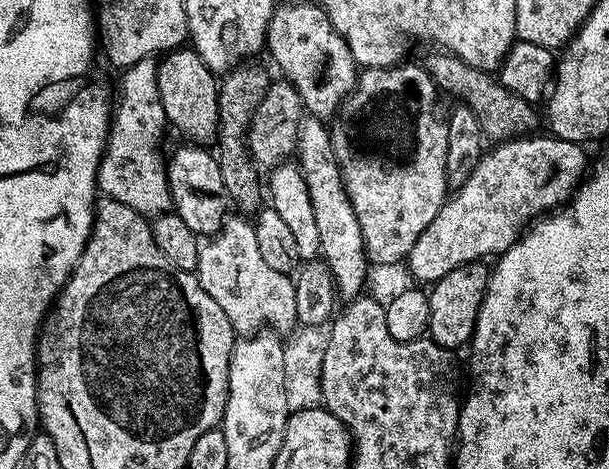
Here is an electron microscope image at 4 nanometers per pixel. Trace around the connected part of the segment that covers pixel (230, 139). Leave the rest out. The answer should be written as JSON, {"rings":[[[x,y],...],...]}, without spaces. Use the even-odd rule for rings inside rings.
{"rings":[[[243,63],[230,70],[218,82],[219,87],[219,131],[217,134],[217,156],[221,167],[221,179],[227,188],[227,196],[243,209],[255,211],[260,208],[259,176],[260,170],[251,160],[246,148],[247,127],[251,124],[255,109],[261,107],[265,91],[269,91],[273,77],[255,63]],[[224,80],[224,81],[223,81]],[[235,200],[235,201],[234,201]]]}

